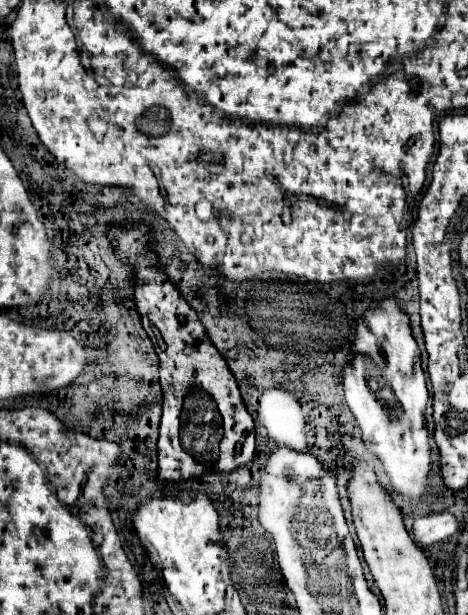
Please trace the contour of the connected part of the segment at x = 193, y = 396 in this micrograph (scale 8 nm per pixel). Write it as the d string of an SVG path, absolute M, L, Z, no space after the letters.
M110 228L108 238L116 248L116 256L134 264L138 280L134 292L136 308L160 358L164 406L158 440L158 484L180 484L206 472L232 472L248 466L254 460L254 452L248 456L242 442L254 440L254 420L240 398L226 360L206 336L196 312L180 298L174 284L158 272L148 246L148 228Z

